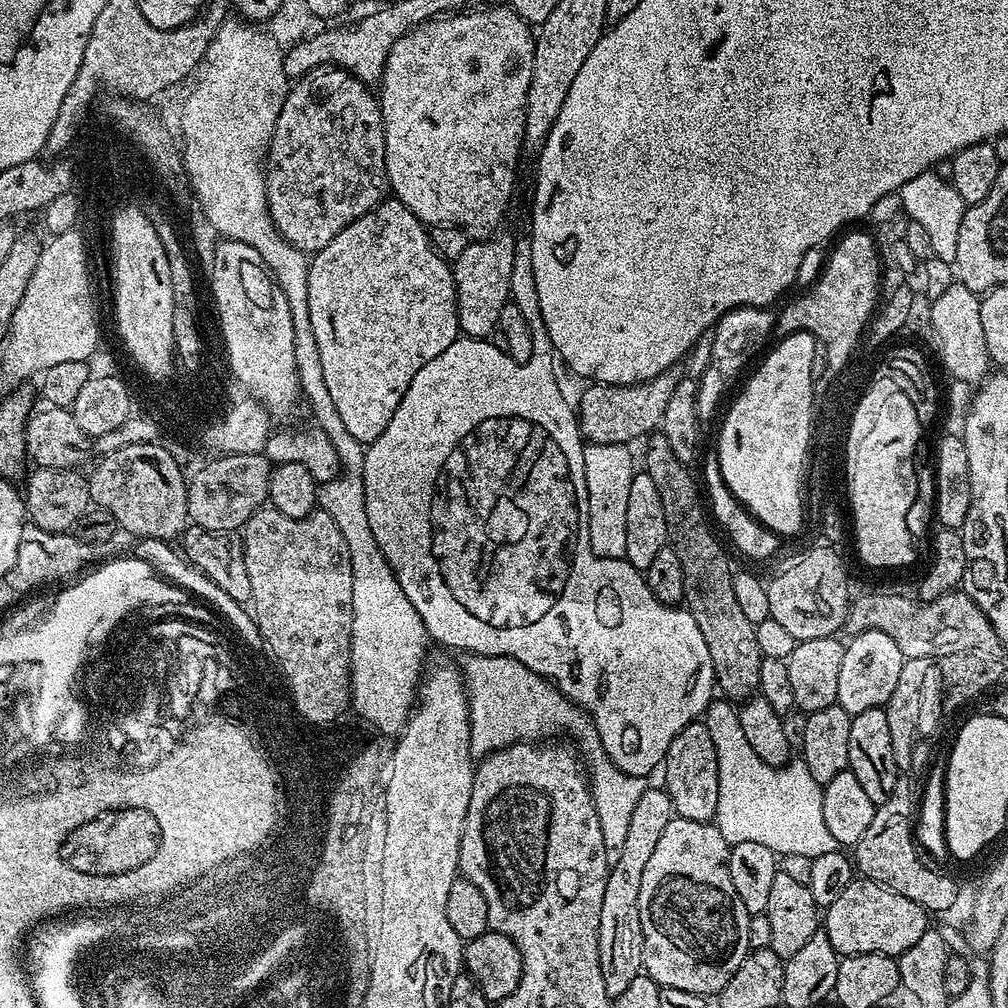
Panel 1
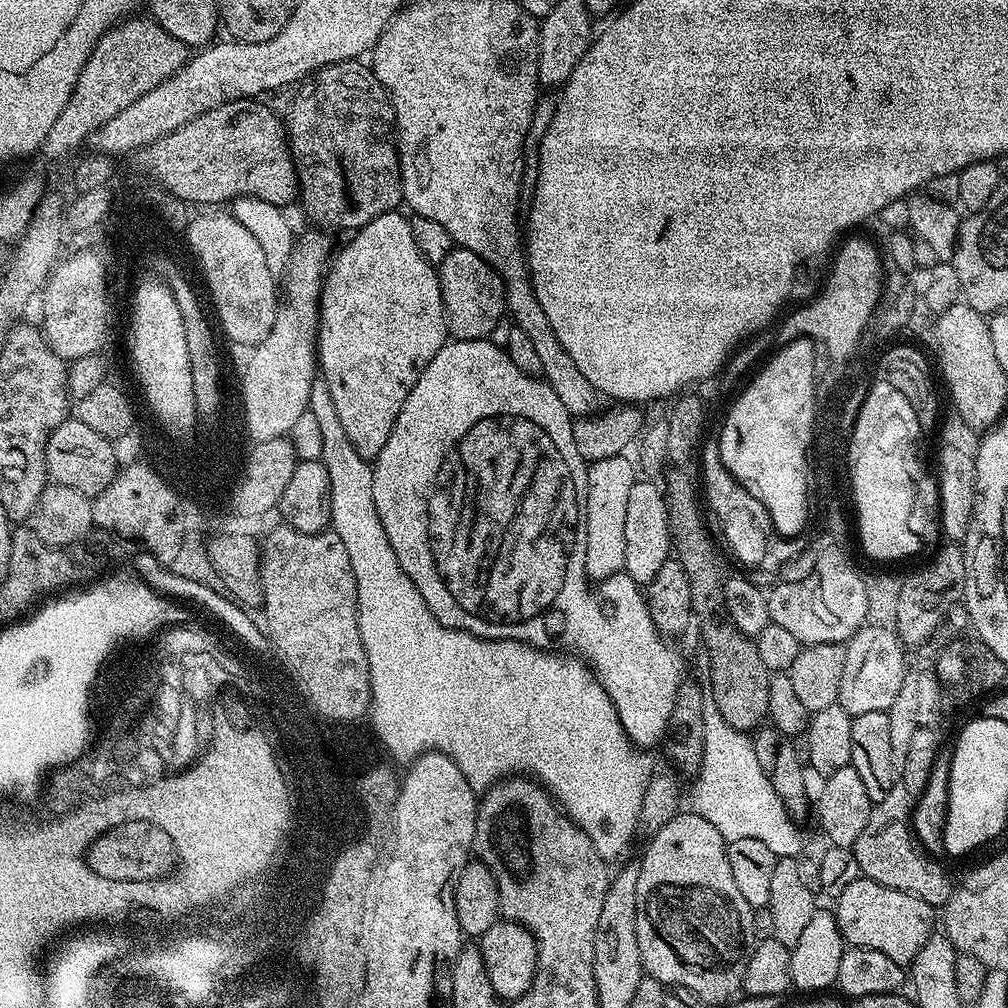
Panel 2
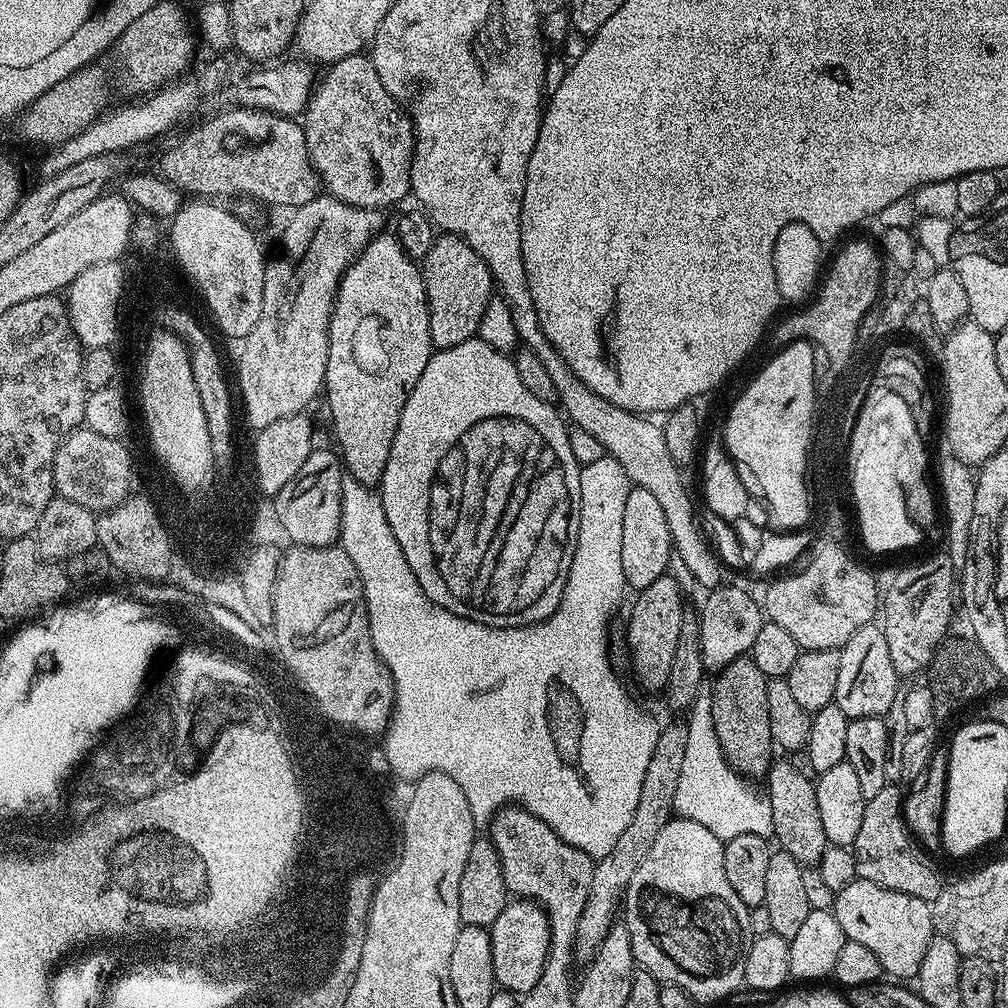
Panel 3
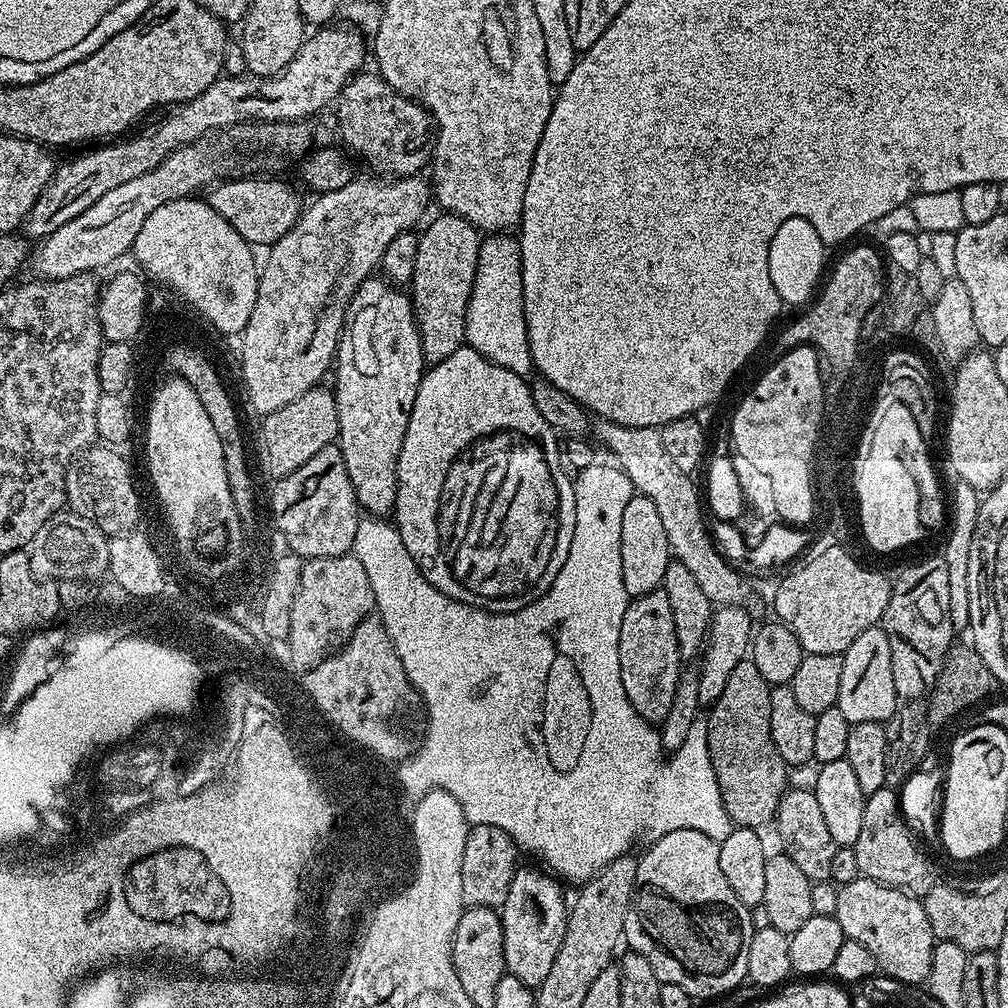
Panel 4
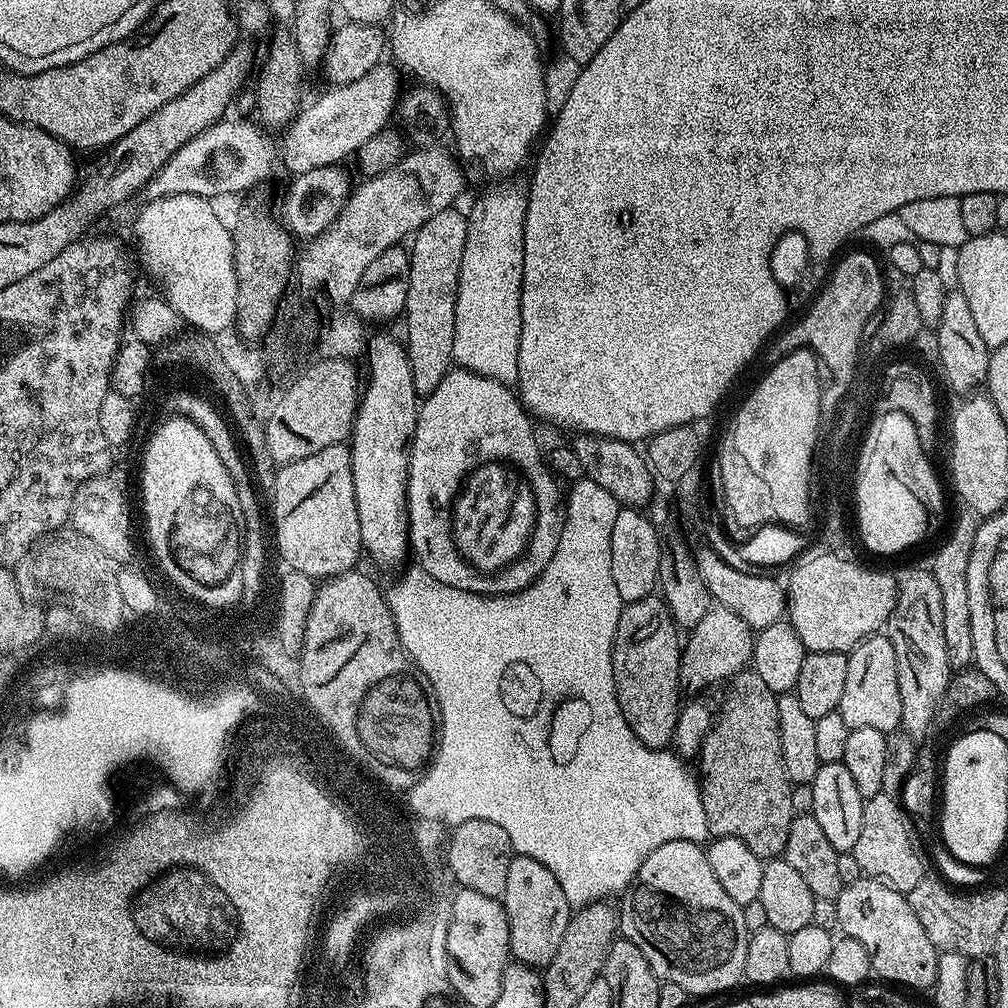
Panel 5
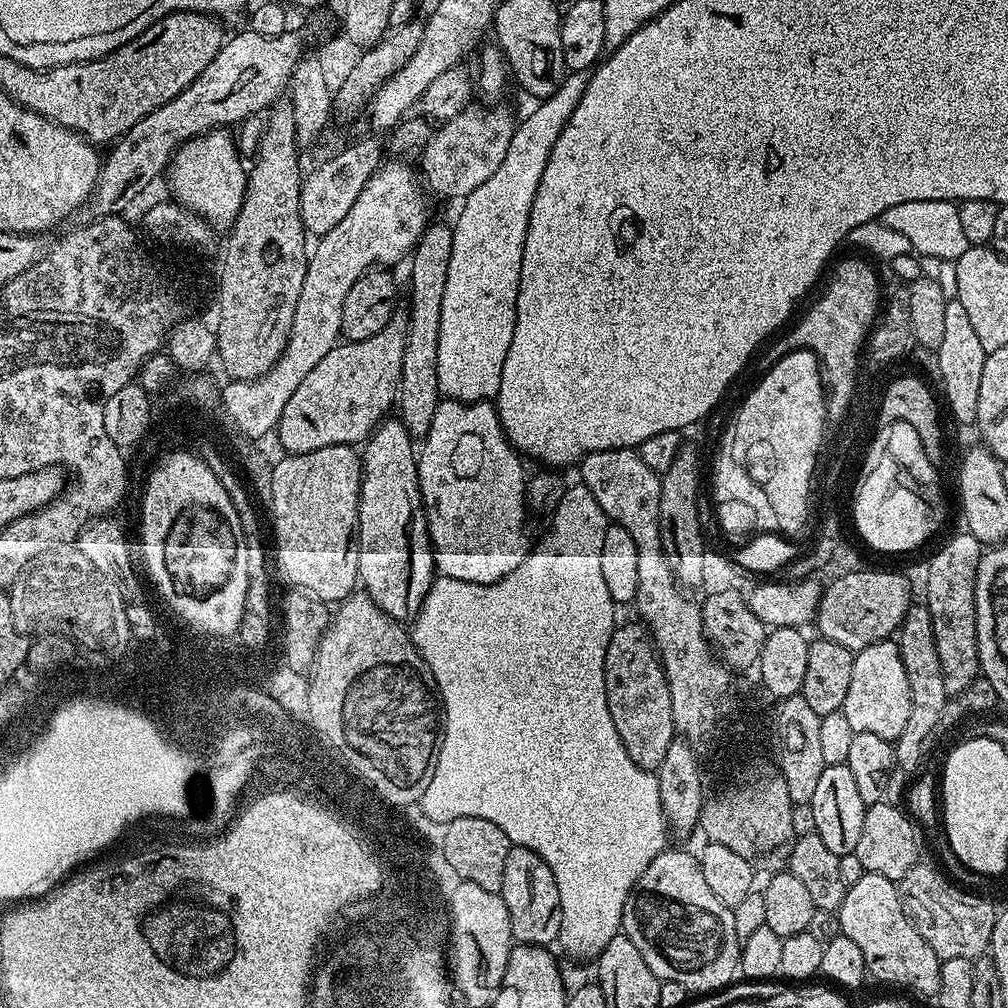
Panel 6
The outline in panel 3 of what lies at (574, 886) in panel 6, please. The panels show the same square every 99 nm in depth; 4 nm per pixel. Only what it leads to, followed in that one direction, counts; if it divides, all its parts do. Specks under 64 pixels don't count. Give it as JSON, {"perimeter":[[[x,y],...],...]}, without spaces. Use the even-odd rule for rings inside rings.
{"perimeter":[[[605,454],[596,462],[580,469],[580,525],[578,526],[578,542],[574,550],[574,562],[570,562],[570,574],[566,578],[564,593],[560,604],[550,618],[537,624],[499,628],[482,622],[474,622],[470,618],[462,618],[442,606],[438,606],[418,586],[418,578],[414,578],[414,570],[406,562],[406,554],[402,554],[402,546],[398,546],[398,538],[394,538],[394,530],[390,530],[390,522],[386,522],[386,510],[382,510],[379,491],[373,490],[360,480],[345,478],[340,495],[340,538],[339,547],[350,554],[350,562],[354,562],[354,570],[358,570],[358,578],[362,582],[365,596],[365,608],[368,611],[370,638],[372,645],[385,668],[392,676],[392,686],[396,698],[392,706],[392,718],[388,722],[388,756],[392,756],[392,764],[396,764],[396,772],[404,772],[404,776],[416,776],[416,772],[427,775],[428,772],[441,772],[458,782],[473,812],[477,825],[487,825],[493,815],[501,808],[516,805],[525,808],[530,814],[542,818],[558,838],[570,842],[578,850],[590,857],[599,858],[614,850],[614,842],[622,838],[622,830],[630,826],[630,818],[634,818],[634,810],[638,806],[638,794],[642,794],[642,778],[646,778],[646,765],[650,762],[650,754],[654,754],[654,742],[658,735],[658,723],[644,708],[639,708],[632,701],[630,693],[624,689],[622,681],[616,677],[612,669],[612,660],[608,657],[608,623],[626,593],[624,575],[622,574],[622,517],[626,511],[626,494],[634,487],[628,479],[626,470],[614,457]],[[697,702],[690,709],[690,770],[678,778],[678,790],[674,798],[674,812],[681,820],[702,822],[710,834],[719,840],[738,838],[738,834],[772,836],[772,815],[767,795],[755,792],[749,781],[735,772],[718,746],[718,734],[714,734],[712,705]]]}

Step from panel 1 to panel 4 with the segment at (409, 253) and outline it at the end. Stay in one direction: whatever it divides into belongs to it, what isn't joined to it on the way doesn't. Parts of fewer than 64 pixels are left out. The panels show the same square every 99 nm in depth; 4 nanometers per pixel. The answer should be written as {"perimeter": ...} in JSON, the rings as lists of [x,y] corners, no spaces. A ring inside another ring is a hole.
{"perimeter":[[[369,278],[360,283],[360,289],[353,294],[352,302],[348,305],[346,327],[341,331],[340,343],[336,346],[336,359],[334,361],[334,376],[336,372],[336,388],[334,395],[338,406],[338,426],[340,434],[338,443],[342,450],[342,458],[346,462],[346,474],[350,474],[350,482],[354,486],[356,502],[365,513],[376,518],[384,518],[396,507],[396,471],[398,470],[398,454],[402,450],[402,442],[406,438],[406,426],[410,422],[410,410],[414,410],[414,398],[418,398],[418,386],[426,371],[420,331],[416,325],[416,315],[412,309],[412,302],[407,291],[393,286],[387,279]]]}

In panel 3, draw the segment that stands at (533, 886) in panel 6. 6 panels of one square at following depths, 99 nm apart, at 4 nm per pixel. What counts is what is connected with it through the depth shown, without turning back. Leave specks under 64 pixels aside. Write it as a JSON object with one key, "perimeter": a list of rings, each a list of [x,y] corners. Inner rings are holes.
{"perimeter":[[[512,898],[490,926],[490,931],[497,985],[513,994],[534,990],[534,986],[538,986],[538,978],[542,978],[542,970],[548,961],[548,950],[552,947],[548,913],[535,900]]]}

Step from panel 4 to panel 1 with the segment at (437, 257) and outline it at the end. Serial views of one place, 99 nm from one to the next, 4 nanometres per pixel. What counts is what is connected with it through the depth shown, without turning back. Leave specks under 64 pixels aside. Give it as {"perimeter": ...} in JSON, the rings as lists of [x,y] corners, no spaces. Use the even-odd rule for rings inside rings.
{"perimeter":[[[493,234],[487,240],[470,242],[452,264],[456,283],[456,309],[460,315],[460,330],[468,338],[488,338],[497,331],[502,310],[510,303],[511,263],[514,259],[515,235]]]}

